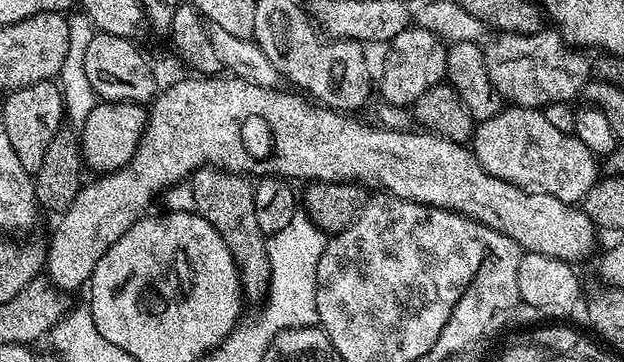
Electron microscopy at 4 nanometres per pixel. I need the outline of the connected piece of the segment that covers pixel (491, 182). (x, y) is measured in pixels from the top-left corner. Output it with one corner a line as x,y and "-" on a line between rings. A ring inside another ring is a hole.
235,76
188,77
192,78
184,78
165,90
163,87
152,99
148,124
128,165
113,173
93,177
93,182
85,181
78,196
74,196
74,204
57,217
60,219
46,245
46,277
59,290
73,292
79,286
87,287
92,281
94,268
98,268
98,260
106,256
108,249
139,218
149,213
148,205
155,200
156,194
170,189
183,178
184,181
191,179
192,174
204,166
245,176
279,176
289,180
308,178
309,183
359,182
365,188
379,188
411,202
452,210
486,224
486,228
494,228
494,232
510,236
510,240
519,244
521,251
554,256
563,262
580,264
596,246
598,228
583,208
549,194
541,194
538,190
515,186
498,176
490,176
490,172
478,164
476,155
467,145
451,142
437,134
415,134
412,128
386,130
362,126
350,119
353,117
347,113
313,104
299,93
287,94
284,88
250,84

